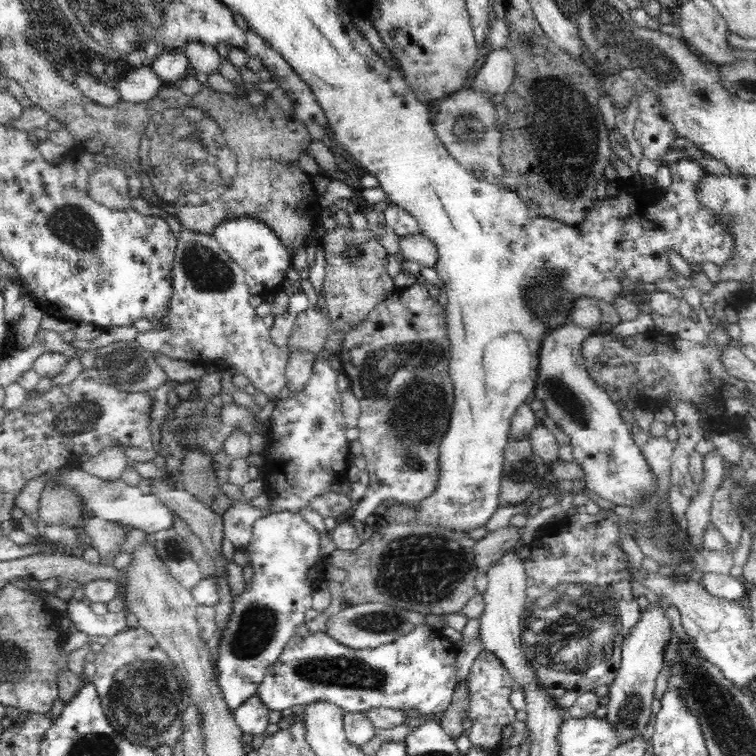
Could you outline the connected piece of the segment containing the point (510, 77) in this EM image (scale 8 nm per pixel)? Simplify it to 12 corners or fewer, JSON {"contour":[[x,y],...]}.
{"contour":[[512,53],[486,55],[470,84],[490,97],[504,96],[515,80]]}

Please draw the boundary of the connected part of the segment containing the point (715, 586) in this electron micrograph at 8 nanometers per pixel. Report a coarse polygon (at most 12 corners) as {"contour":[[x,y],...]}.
{"contour":[[707,572],[702,587],[716,598],[746,603],[749,586],[730,573]]}

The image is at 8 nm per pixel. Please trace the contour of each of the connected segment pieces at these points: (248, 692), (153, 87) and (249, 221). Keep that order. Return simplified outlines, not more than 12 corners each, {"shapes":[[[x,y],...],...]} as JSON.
{"shapes":[[[288,510],[253,524],[252,578],[218,641],[233,713],[257,693],[317,586],[320,533]],[[149,64],[117,77],[120,100],[154,98],[165,84]],[[240,216],[212,236],[270,299],[293,258],[268,224]]]}

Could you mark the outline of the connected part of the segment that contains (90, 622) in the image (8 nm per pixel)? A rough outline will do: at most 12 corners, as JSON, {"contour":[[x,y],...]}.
{"contour":[[67,601],[77,630],[92,638],[126,627],[127,609],[96,615],[83,601]]}

